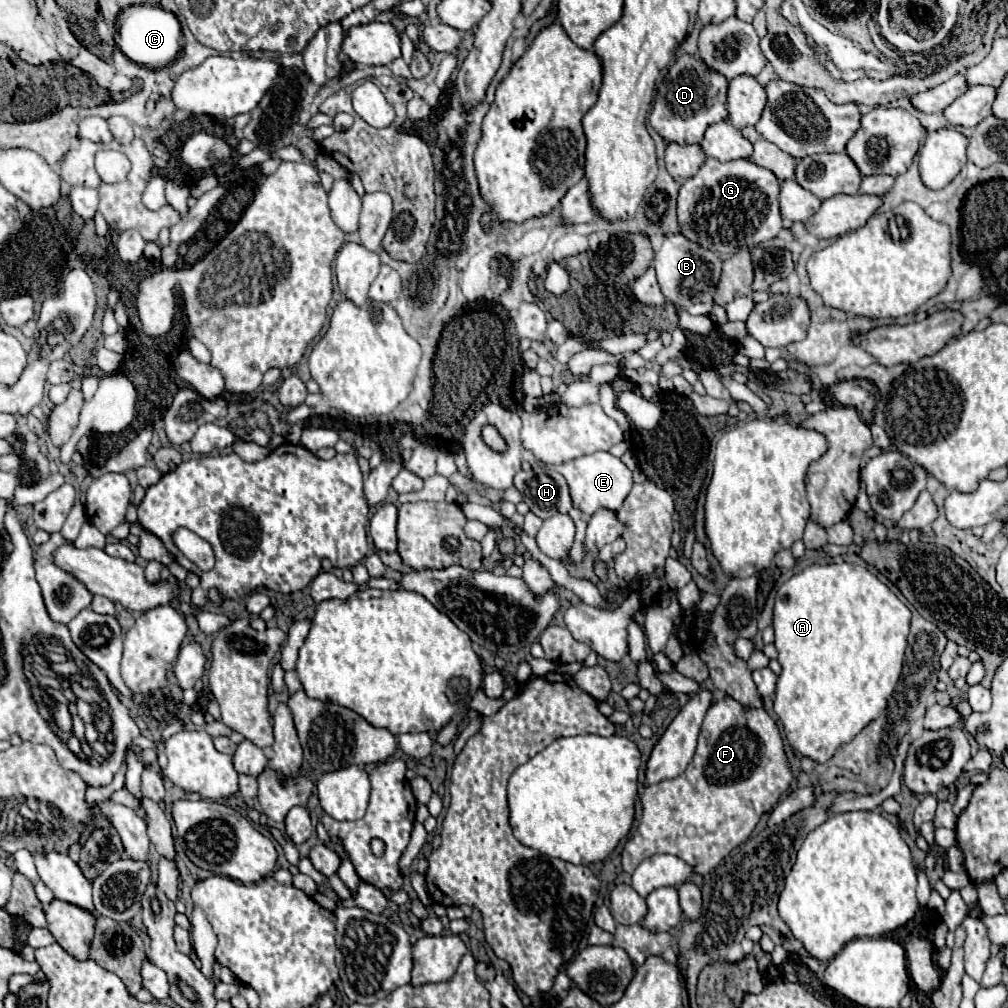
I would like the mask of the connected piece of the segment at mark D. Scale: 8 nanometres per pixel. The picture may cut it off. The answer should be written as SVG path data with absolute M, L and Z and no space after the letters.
M683 55L671 65L667 79L657 89L649 123L665 141L673 141L679 145L701 143L703 133L709 125L727 119L725 99L727 79L723 79L723 75L715 75L715 71L707 71L707 67L699 63L699 59Z

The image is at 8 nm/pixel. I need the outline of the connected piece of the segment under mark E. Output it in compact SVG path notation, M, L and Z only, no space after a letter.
M597 451L593 455L585 455L585 457L567 461L563 465L555 465L555 467L569 483L573 507L585 515L593 515L597 509L619 511L619 507L623 505L623 501L633 485L631 471L625 467L625 463L607 451Z

